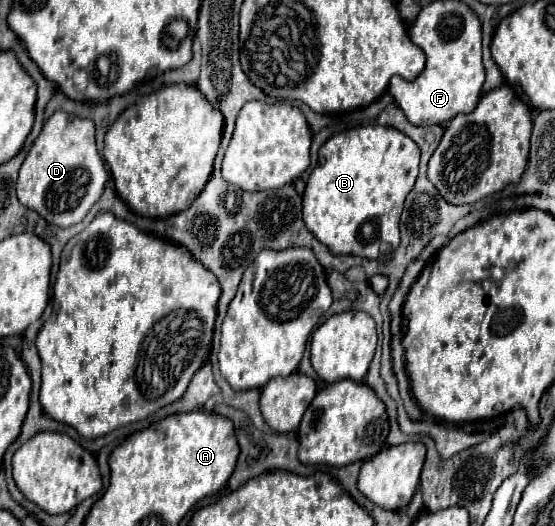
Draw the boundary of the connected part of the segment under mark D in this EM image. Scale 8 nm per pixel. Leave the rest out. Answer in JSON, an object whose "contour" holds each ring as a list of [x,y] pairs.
{"contour":[[[55,111],[43,125],[41,135],[35,139],[19,169],[17,197],[25,207],[37,211],[47,223],[71,227],[79,223],[101,197],[105,181],[107,171],[95,145],[95,123],[65,111]]]}

